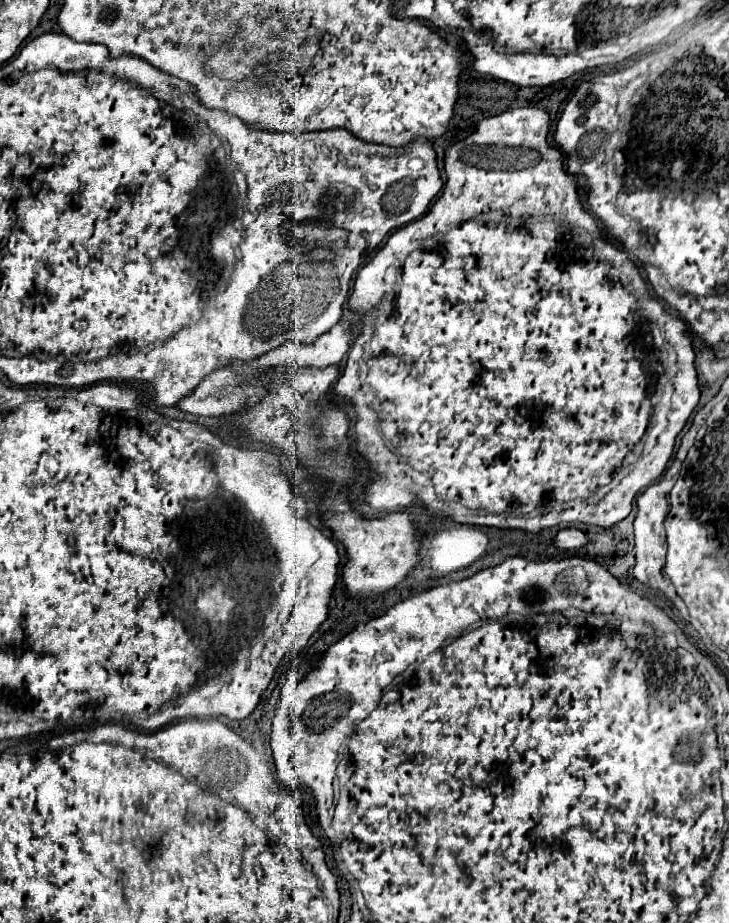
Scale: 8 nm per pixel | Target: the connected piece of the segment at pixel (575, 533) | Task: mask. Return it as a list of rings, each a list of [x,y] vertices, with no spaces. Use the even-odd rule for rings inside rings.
[[[563,528],[557,534],[557,546],[563,548],[563,550],[579,548],[579,546],[585,546],[587,542],[589,542],[589,536],[583,530],[577,530],[577,528]]]

